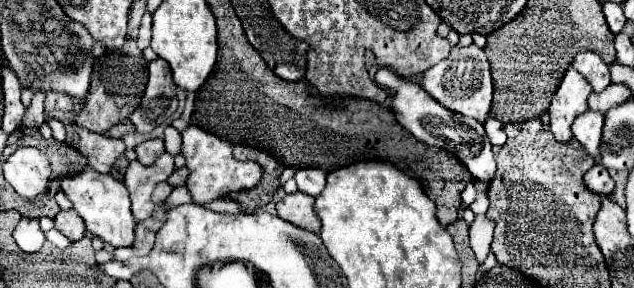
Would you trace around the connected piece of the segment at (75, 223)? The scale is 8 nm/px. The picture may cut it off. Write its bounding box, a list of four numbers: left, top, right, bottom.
[55,210,85,242]

